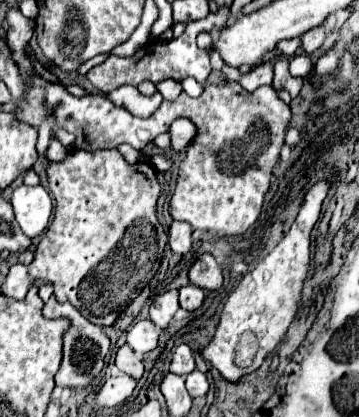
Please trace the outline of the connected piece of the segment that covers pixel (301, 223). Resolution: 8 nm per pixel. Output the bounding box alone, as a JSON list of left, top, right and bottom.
[201,180,331,382]

